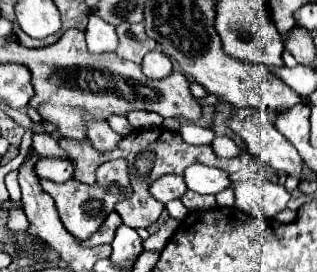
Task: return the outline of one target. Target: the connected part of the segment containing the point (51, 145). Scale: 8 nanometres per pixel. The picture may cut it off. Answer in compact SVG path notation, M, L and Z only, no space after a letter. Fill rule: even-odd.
M34 134L34 138L32 138L32 148L34 148L36 154L40 154L42 158L64 158L64 160L68 160L68 154L60 148L58 140L52 138L50 134L44 134L44 136Z

